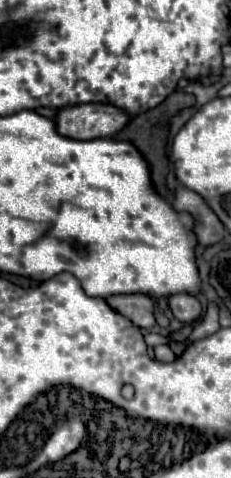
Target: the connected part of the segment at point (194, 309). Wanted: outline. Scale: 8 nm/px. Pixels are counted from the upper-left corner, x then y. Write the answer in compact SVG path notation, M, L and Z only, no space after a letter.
M181 292L181 294L173 294L169 298L169 308L173 312L173 316L181 322L191 322L201 314L201 304L193 294Z

